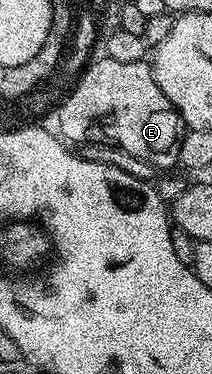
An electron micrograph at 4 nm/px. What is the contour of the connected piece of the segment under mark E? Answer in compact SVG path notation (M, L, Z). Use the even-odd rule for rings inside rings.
M108 58L94 59L81 72L72 91L65 96L56 113L60 135L66 141L100 141L101 132L127 154L152 164L154 169L169 168L179 161L183 135L181 115L159 90L152 67L145 60L115 62ZM61 112L61 113L60 113Z

